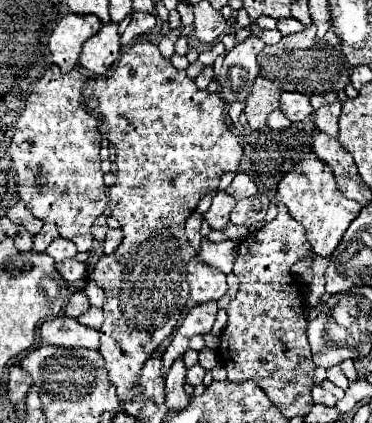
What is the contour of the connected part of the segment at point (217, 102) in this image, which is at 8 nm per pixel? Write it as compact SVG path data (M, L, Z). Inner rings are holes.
M139 41L123 53L109 75L89 77L83 87L83 97L93 97L99 103L95 111L103 117L103 121L99 121L101 137L109 139L117 151L117 185L109 189L109 207L111 215L121 223L125 237L117 251L97 261L91 279L105 291L105 321L99 351L119 399L129 401L129 391L137 383L141 367L173 333L189 299L185 267L189 259L195 257L195 249L185 237L185 219L195 211L201 193L217 189L223 173L239 169L243 149L229 129L223 99L217 93L197 89L195 81L189 79L185 71L177 71L169 59L163 59L157 45L149 41Z

